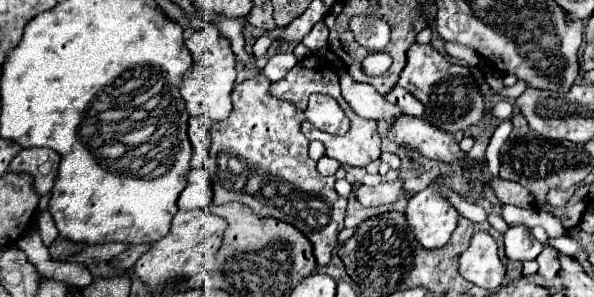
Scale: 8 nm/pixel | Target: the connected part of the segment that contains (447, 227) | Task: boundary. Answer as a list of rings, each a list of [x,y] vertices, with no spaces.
[[[435,180],[425,190],[413,194],[405,210],[407,222],[423,248],[445,246],[459,220],[455,206],[451,206],[451,202],[439,190],[435,190],[435,186],[445,188],[439,180]]]

